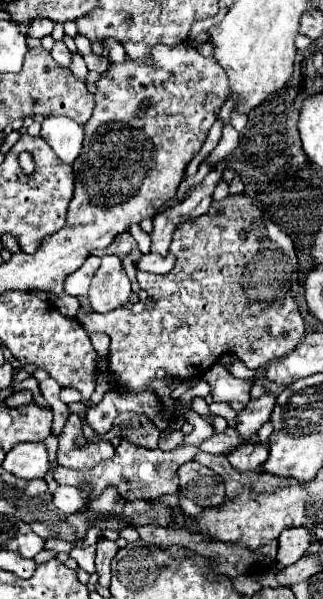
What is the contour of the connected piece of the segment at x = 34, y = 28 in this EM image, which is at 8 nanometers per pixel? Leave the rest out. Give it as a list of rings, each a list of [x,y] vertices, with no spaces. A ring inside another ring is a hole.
[[[34,18],[34,22],[28,24],[28,36],[32,36],[32,38],[48,36],[48,34],[52,34],[52,26],[54,26],[54,22],[50,22],[46,18]]]

